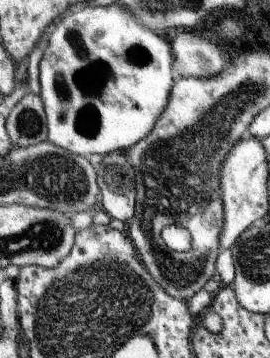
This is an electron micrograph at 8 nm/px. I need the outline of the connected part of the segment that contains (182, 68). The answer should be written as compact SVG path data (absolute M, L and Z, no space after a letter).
M188 31L176 33L169 46L171 70L180 78L208 79L227 66L216 47Z

